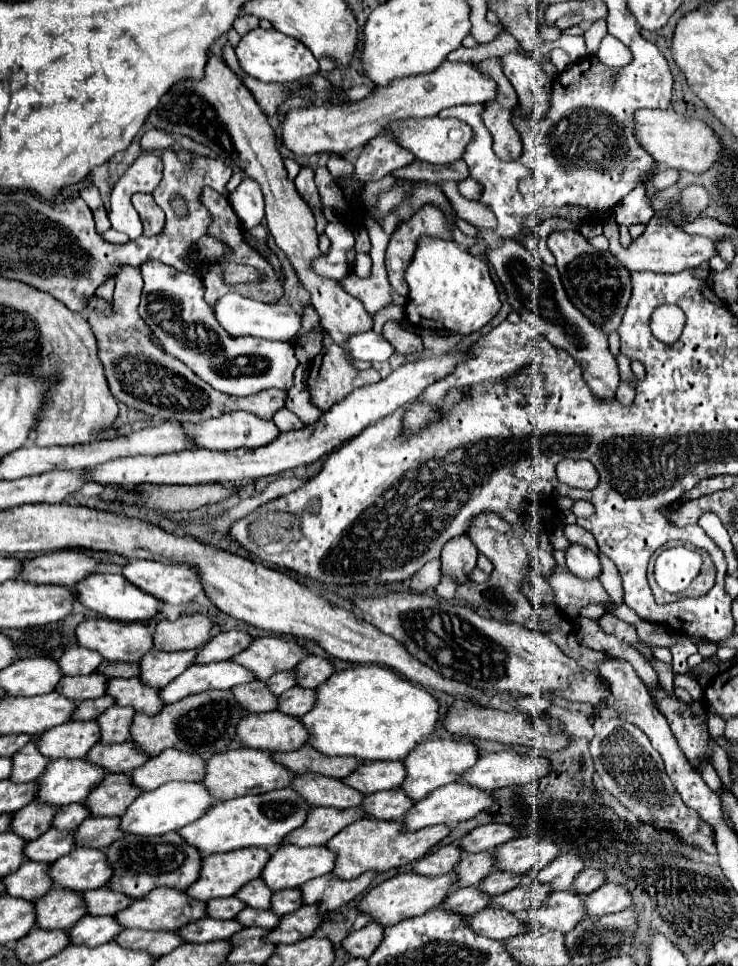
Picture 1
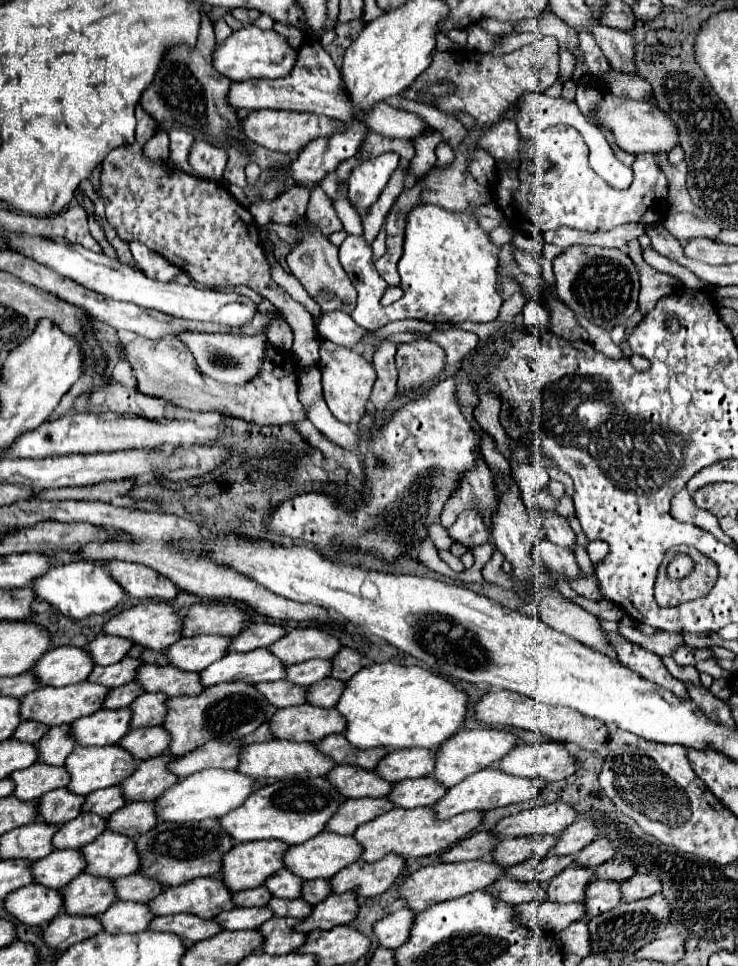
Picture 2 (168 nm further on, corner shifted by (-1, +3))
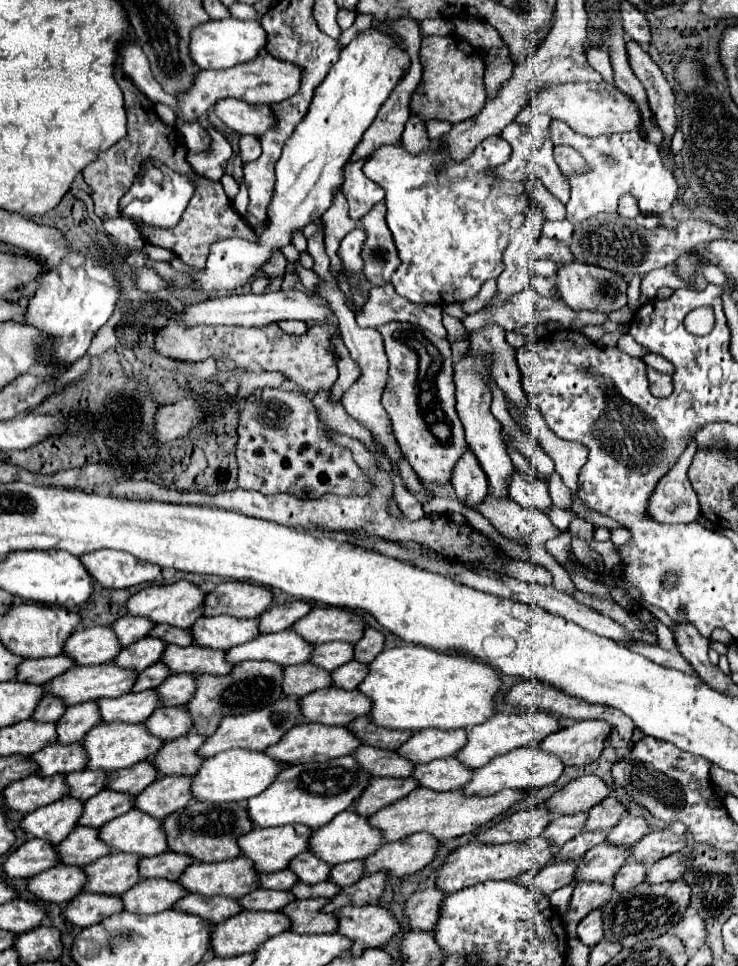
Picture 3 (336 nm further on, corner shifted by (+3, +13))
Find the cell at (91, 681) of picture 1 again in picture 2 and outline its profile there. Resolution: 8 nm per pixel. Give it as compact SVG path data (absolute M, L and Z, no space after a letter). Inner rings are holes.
M122 658L122 662L118 664L110 664L110 666L96 666L94 672L90 674L90 682L96 682L96 684L104 684L104 686L110 686L110 688L118 688L122 684L128 684L136 678L136 672L138 668L142 666L140 660L136 658Z

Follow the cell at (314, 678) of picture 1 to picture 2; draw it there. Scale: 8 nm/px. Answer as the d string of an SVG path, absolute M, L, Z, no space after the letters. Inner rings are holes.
M342 648L332 660L332 664L334 664L332 676L342 678L342 680L350 680L354 676L354 672L358 672L364 666L362 658L364 658L362 652L352 650L352 648Z

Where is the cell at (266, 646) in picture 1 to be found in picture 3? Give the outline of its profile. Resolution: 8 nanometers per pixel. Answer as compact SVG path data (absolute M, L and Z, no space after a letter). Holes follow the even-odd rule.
M314 606L294 626L296 634L304 636L310 644L324 644L332 640L354 644L362 638L364 622L360 616L340 608L318 608Z

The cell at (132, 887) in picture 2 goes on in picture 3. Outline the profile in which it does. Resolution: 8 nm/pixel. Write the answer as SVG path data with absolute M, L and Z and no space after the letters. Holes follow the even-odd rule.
M164 852L154 858L142 858L138 862L142 878L164 878L176 880L188 864L194 860L186 860L186 856L174 856L174 852Z

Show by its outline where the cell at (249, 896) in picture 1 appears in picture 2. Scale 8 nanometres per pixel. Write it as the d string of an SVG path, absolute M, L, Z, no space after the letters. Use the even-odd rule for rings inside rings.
M282 868L274 876L270 876L264 886L272 892L272 896L292 900L292 898L298 898L298 894L302 894L302 882L306 882L306 880L292 874L290 870Z

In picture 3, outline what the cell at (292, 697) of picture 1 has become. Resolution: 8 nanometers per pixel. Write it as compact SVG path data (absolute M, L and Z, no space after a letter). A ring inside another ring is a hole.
M348 662L348 664L342 664L340 668L336 668L330 676L332 676L332 686L334 688L342 688L342 690L354 690L358 682L364 680L366 676L366 668L368 666L362 666L358 662Z

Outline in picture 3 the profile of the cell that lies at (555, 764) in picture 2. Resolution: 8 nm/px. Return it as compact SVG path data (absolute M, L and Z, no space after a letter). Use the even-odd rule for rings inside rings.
M584 720L552 732L540 744L532 744L532 748L558 756L566 766L586 766L600 756L608 734L610 724L600 720Z

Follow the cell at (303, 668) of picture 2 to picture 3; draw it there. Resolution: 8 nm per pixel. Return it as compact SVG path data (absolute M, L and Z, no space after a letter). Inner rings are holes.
M326 642L326 644L314 646L314 652L308 662L332 672L334 668L338 668L340 664L346 664L350 660L352 660L352 644Z

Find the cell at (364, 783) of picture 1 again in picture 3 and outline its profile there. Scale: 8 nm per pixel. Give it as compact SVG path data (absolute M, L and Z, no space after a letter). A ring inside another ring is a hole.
M436 728L414 732L408 742L404 742L396 752L414 762L414 764L426 764L438 758L448 758L456 750L460 750L466 744L466 730L454 730L454 732L442 732Z

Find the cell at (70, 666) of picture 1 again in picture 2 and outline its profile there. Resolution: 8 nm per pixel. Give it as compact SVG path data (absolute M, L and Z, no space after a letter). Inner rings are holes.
M102 634L92 644L88 644L86 650L92 654L98 666L108 666L108 664L120 662L132 646L134 642L126 642L126 638L114 638L114 636Z

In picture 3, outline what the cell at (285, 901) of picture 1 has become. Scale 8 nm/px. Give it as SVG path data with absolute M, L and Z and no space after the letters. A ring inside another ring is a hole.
M354 860L354 862L344 862L344 864L336 864L330 870L328 880L340 888L354 884L356 880L362 878L362 860Z

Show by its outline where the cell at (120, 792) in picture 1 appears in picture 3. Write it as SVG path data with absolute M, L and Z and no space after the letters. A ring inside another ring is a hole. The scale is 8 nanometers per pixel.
M190 732L188 736L164 742L162 748L150 758L158 776L192 776L198 770L198 764L202 764L196 750L204 740L204 736Z

